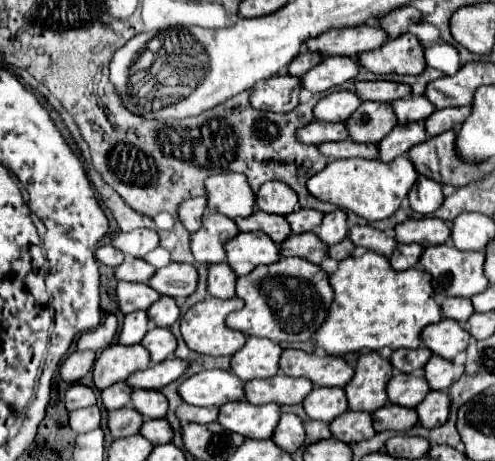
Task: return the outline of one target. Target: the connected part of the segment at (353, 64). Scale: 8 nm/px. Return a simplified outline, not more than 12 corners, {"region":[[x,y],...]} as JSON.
{"region":[[323,57],[301,87],[323,93],[353,79],[351,57]]}

